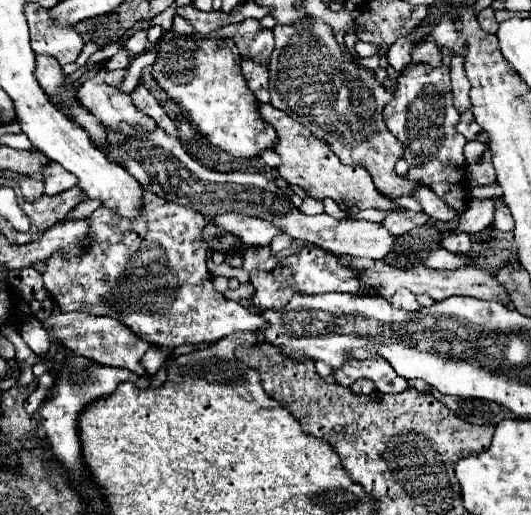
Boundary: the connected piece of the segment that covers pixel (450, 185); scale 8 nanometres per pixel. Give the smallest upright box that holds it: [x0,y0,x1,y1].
[384,48,470,230]

